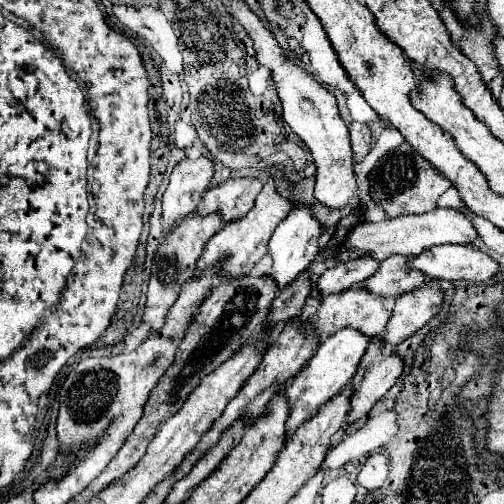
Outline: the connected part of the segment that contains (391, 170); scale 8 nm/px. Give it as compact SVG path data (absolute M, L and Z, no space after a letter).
M402 143L398 149L386 153L378 159L376 167L368 173L370 199L380 205L388 217L400 215L422 215L436 209L438 197L450 187L448 179L444 179L420 153L416 153L408 143Z

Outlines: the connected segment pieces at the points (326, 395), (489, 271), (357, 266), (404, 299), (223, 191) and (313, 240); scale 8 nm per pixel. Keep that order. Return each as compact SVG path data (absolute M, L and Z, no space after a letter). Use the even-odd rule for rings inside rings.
M342 329L336 335L328 337L324 343L320 343L318 351L312 355L312 359L302 367L302 371L292 379L292 383L286 387L286 399L288 399L288 407L290 407L290 415L286 421L286 443L288 439L292 439L292 433L296 433L296 429L312 419L312 415L318 413L318 409L328 403L334 395L338 395L354 377L356 367L360 363L360 357L366 353L368 347L368 337L364 337L360 331L356 329Z
M438 245L412 257L408 265L430 279L484 283L498 273L498 263L472 245Z
M362 257L358 261L346 261L346 263L334 263L316 283L316 289L322 297L340 293L344 289L350 289L352 285L358 285L360 281L368 279L372 273L378 271L378 261L372 261L372 257Z
M420 287L400 295L392 309L392 317L380 335L384 345L394 347L424 327L440 311L442 295L444 293L438 287Z
M254 177L244 179L228 179L218 187L206 191L202 197L202 205L198 207L200 215L218 213L222 221L236 221L244 217L252 205L256 195L262 191L262 181Z
M306 205L294 207L290 211L290 215L276 227L276 231L274 231L272 239L270 239L268 251L272 255L272 267L264 275L268 275L268 279L272 279L278 289L290 285L300 273L304 273L308 269L308 265L320 253L320 247L318 247L320 235L322 235L322 227L316 221L316 217L312 215L312 211Z

